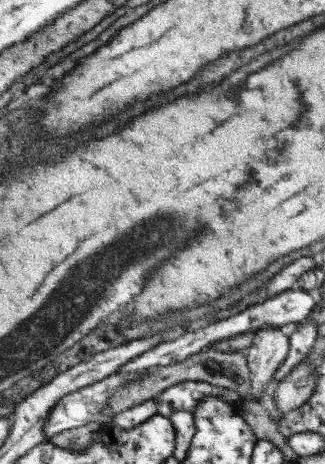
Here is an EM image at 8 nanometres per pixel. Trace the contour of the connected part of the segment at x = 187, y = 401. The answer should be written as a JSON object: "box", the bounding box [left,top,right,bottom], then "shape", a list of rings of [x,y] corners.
{"box":[153,381,242,417],"shape":[[[185,381],[173,385],[165,392],[159,393],[153,400],[157,403],[158,414],[170,417],[175,411],[194,413],[199,402],[207,397],[220,397],[231,404],[242,401],[237,391],[199,381]]]}

